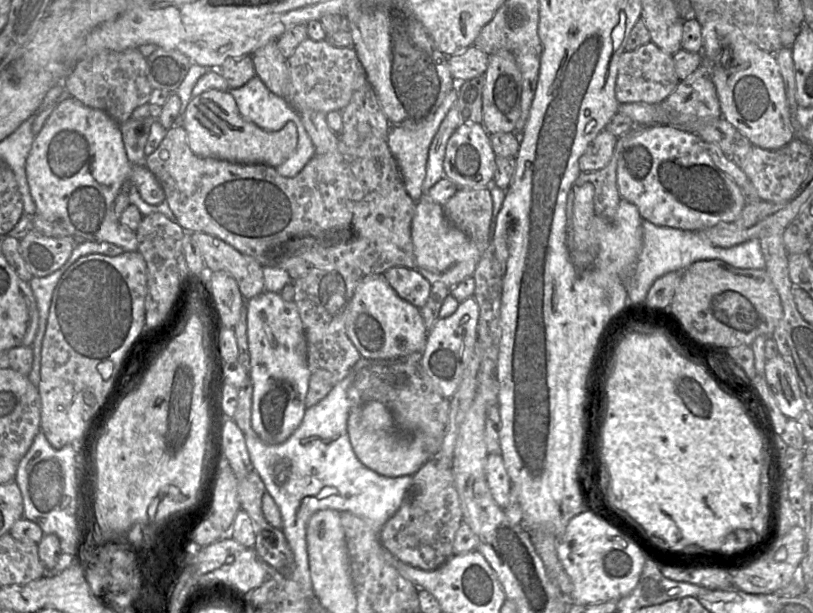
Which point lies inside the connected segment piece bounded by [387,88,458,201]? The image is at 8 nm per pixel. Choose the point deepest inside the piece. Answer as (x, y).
(410, 148)

